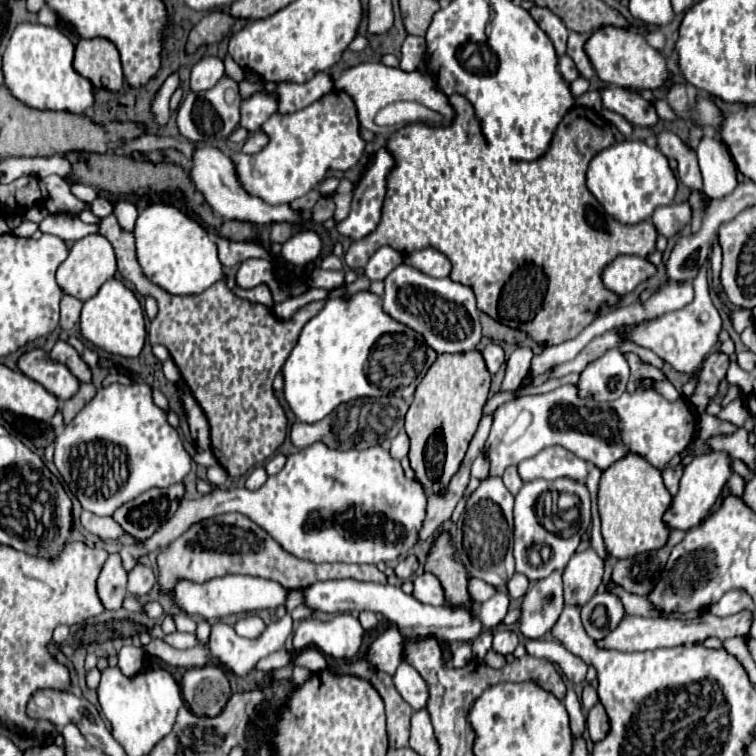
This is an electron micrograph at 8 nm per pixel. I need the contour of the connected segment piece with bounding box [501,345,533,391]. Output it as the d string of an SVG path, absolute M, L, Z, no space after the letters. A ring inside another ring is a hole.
M519 345L511 353L511 357L507 359L507 371L505 371L505 377L501 383L501 391L515 391L521 385L521 381L527 373L527 367L531 363L531 357L533 357L533 351L523 345Z

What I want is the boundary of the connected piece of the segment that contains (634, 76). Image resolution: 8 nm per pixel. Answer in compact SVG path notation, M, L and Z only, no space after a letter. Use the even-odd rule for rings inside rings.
M605 25L591 33L591 37L585 41L585 53L597 71L599 79L605 83L613 83L619 87L631 87L631 89L657 89L665 81L669 81L667 61L665 57L647 45L647 41L629 29Z

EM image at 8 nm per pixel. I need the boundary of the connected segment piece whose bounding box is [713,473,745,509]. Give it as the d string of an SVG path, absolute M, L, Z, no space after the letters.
M733 473L733 475L731 475L731 479L727 481L725 491L721 493L721 497L719 497L719 501L715 503L715 507L713 507L713 509L717 509L717 507L719 507L719 503L723 501L723 497L725 497L725 495L729 495L729 493L743 495L743 489L745 489L745 481L743 481L743 477L741 477L741 475L737 475L737 473Z

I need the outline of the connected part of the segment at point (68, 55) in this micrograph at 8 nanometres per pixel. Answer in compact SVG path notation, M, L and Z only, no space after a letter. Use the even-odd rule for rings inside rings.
M39 23L17 25L3 53L3 77L13 97L35 109L83 115L95 103L91 81L73 69L73 43L57 27L45 27Z

